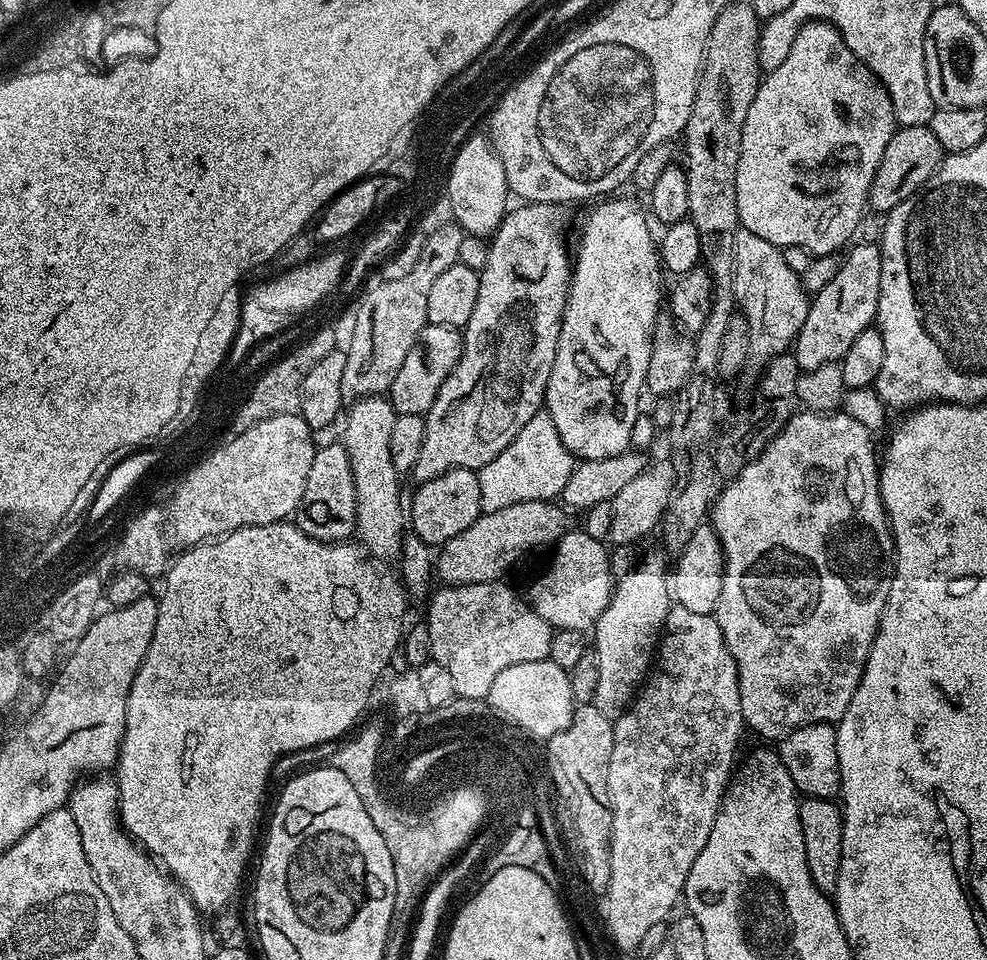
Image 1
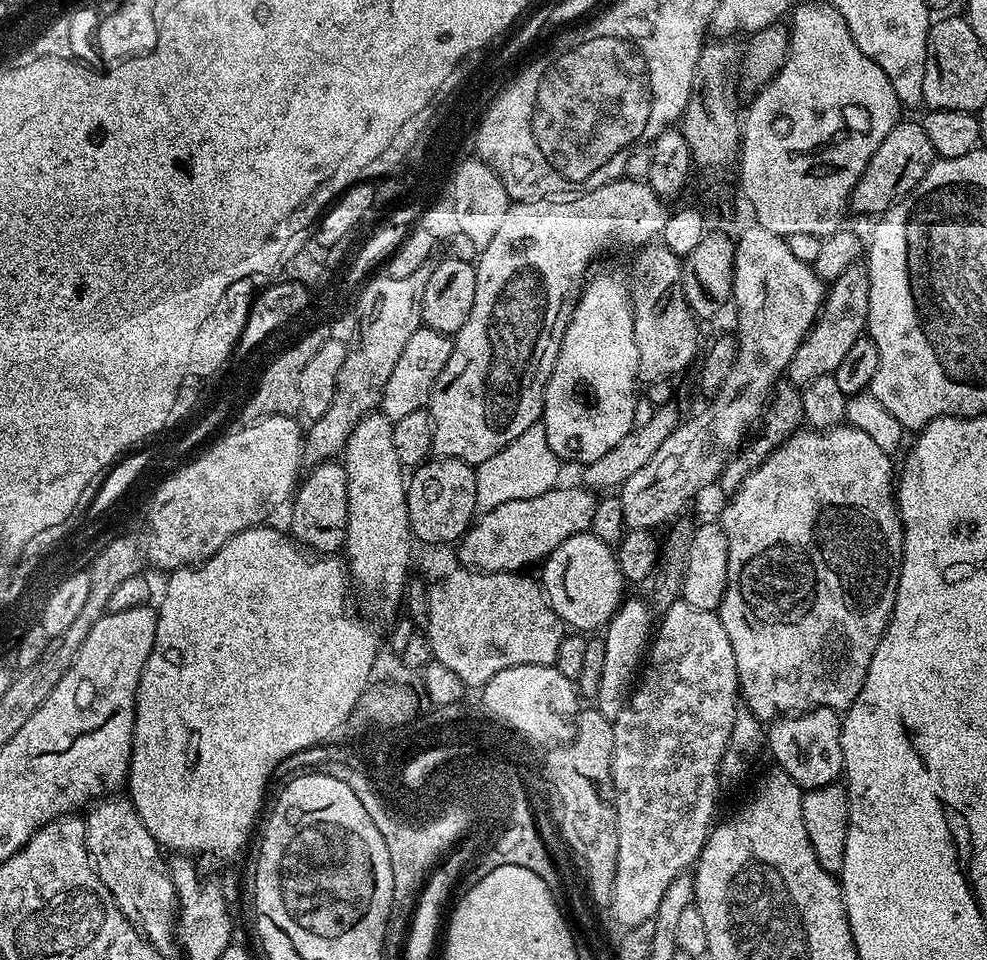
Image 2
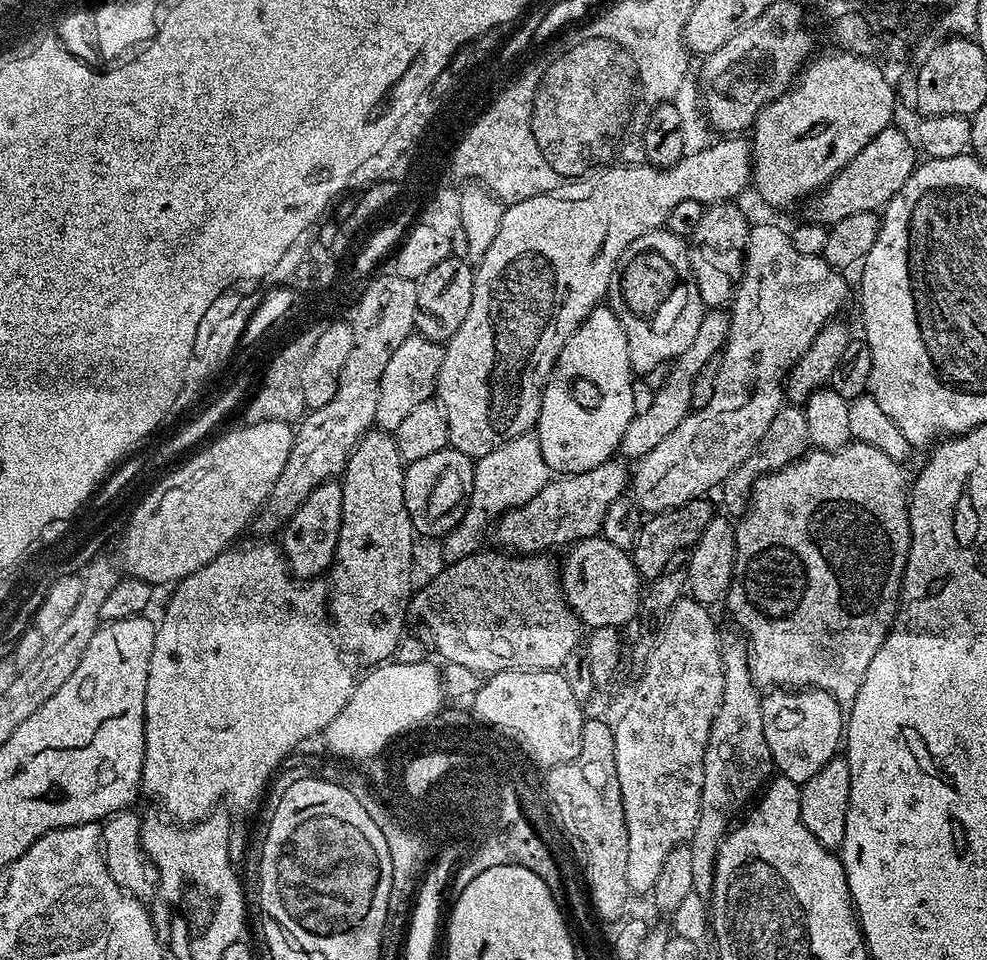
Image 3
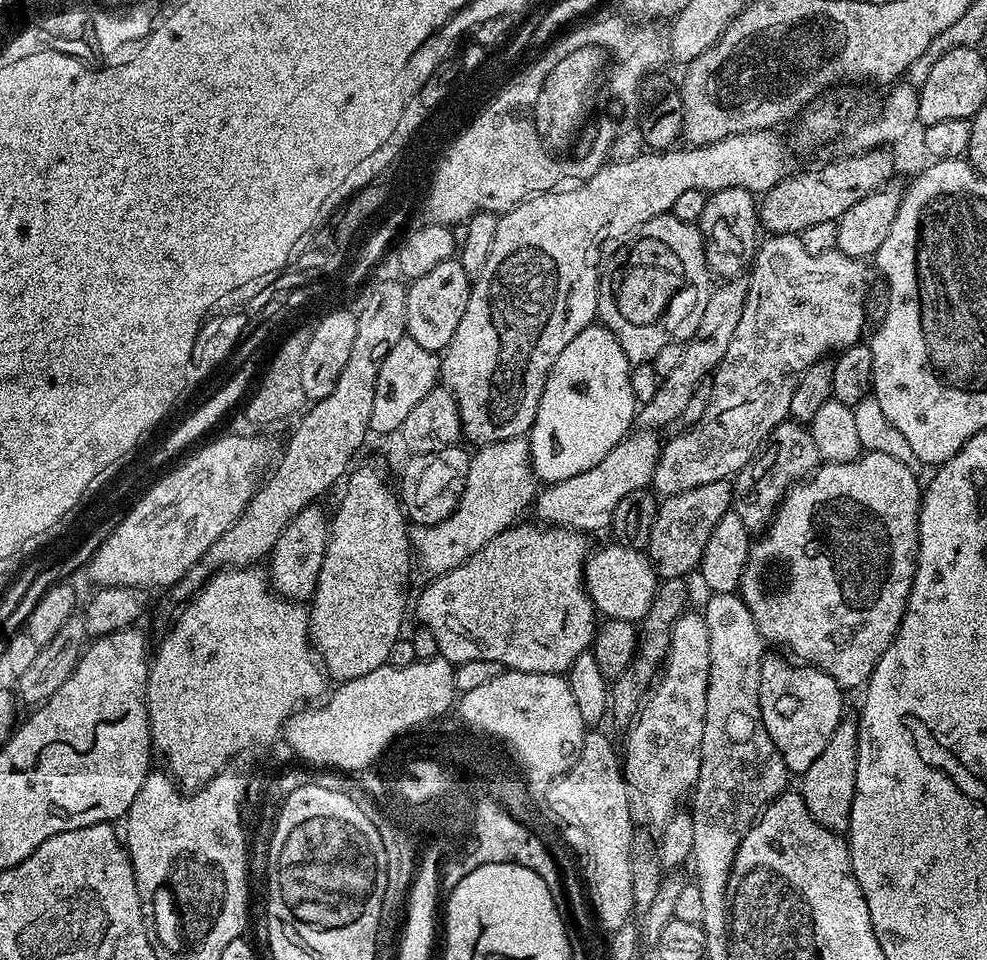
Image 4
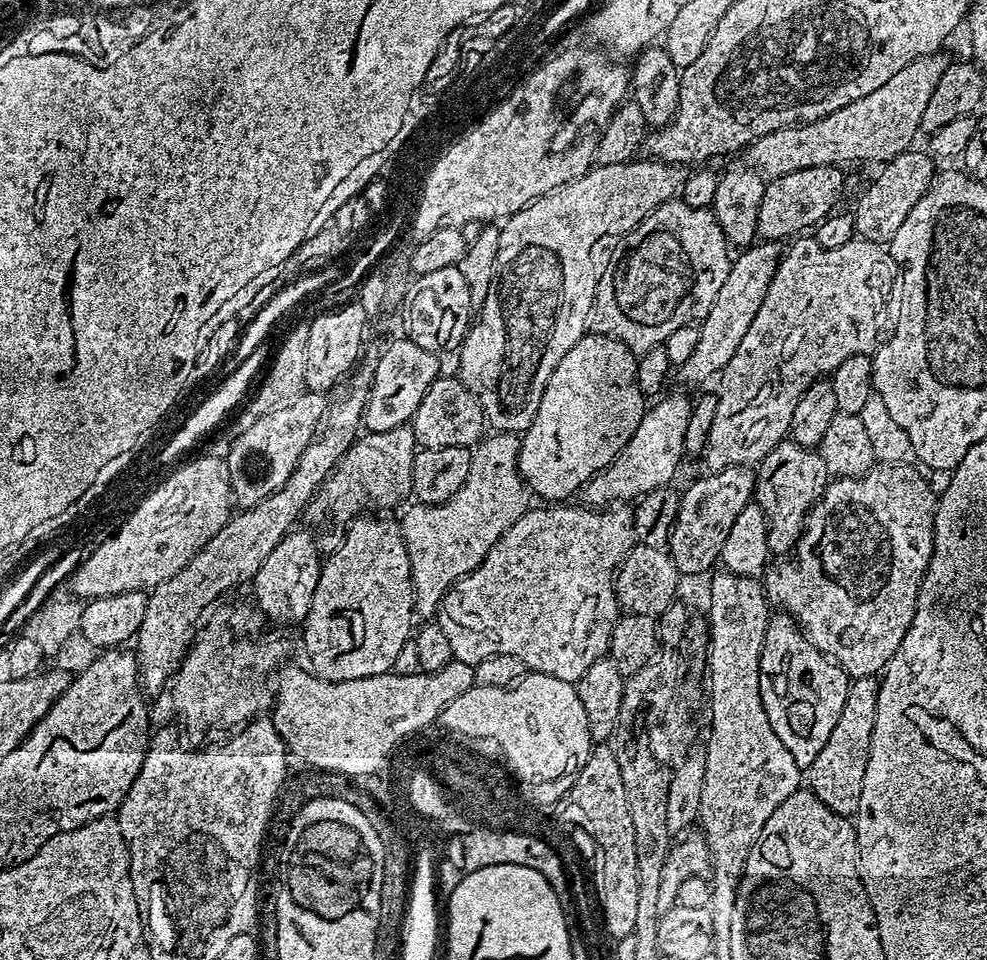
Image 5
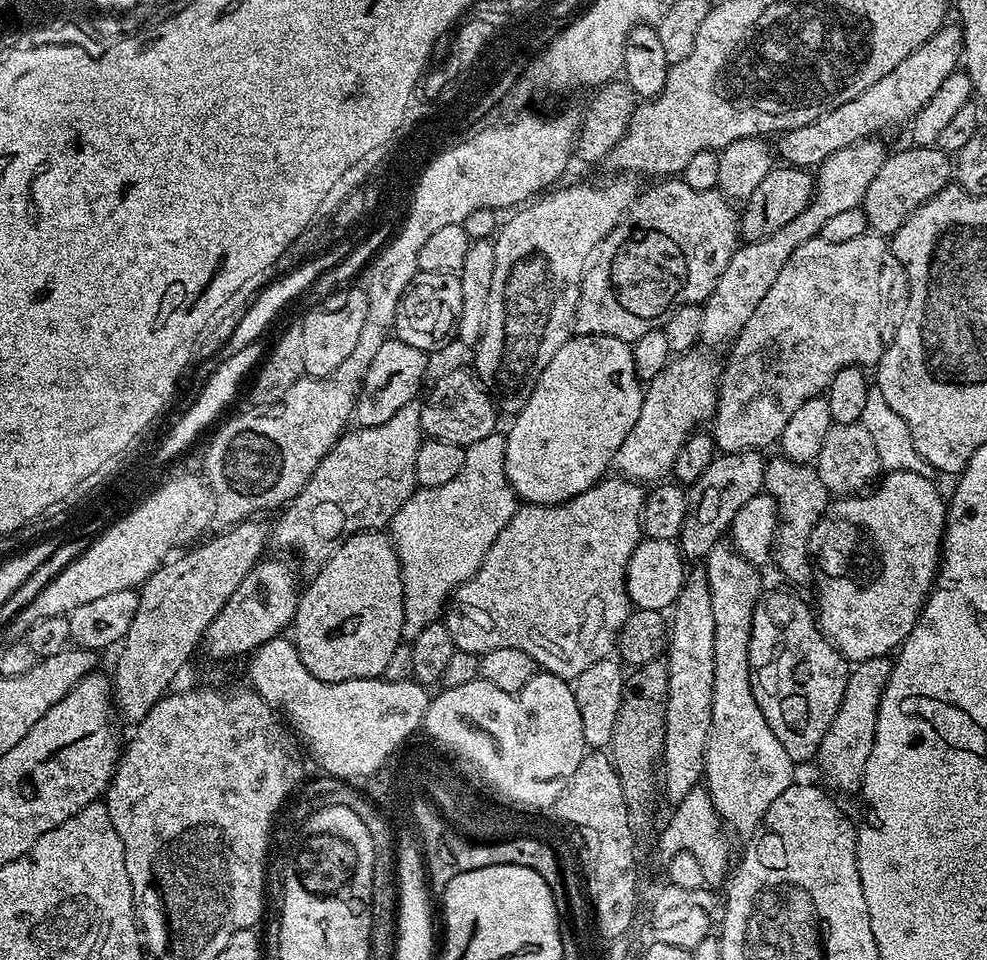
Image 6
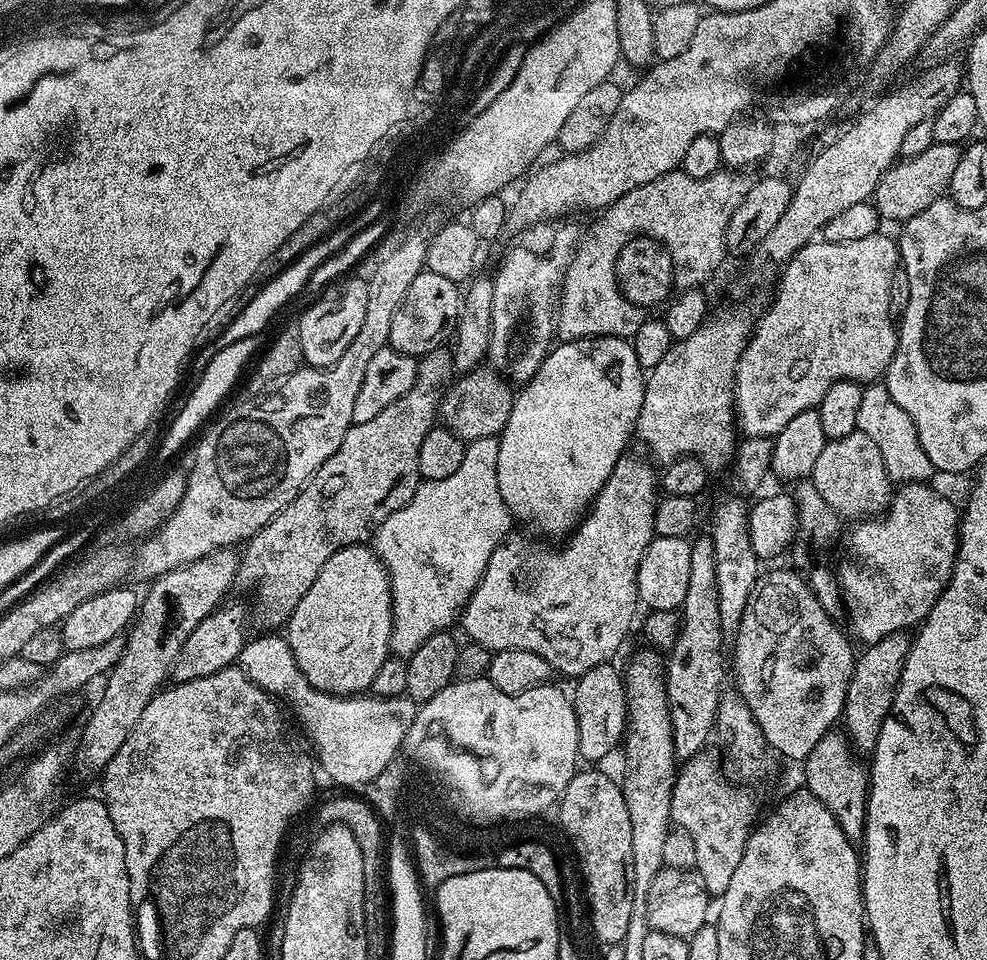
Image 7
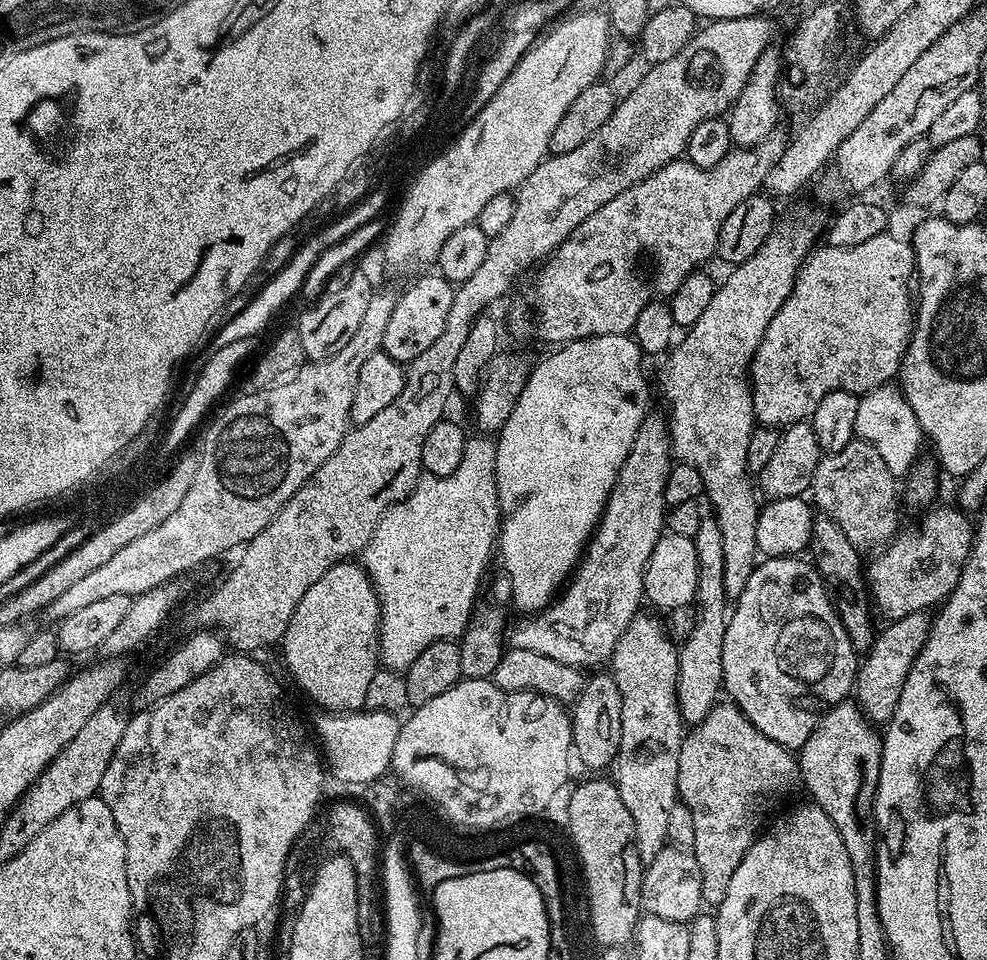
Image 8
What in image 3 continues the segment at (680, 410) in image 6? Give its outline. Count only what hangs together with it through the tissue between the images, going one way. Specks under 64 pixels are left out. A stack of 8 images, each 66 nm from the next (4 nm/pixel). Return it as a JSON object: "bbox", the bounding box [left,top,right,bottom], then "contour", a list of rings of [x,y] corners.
{"bbox":[494,458,630,554],"contour":[[[609,458],[602,466],[594,466],[594,470],[573,472],[549,479],[548,484],[542,486],[542,490],[538,490],[534,498],[530,498],[530,502],[526,502],[521,508],[511,508],[495,521],[494,536],[496,532],[496,540],[500,543],[497,545],[512,554],[544,554],[552,550],[548,548],[560,548],[563,544],[571,546],[577,540],[588,540],[591,536],[601,535],[606,510],[615,499],[625,495],[630,484],[630,468],[627,468],[629,465],[619,462],[624,463],[616,458]]]}

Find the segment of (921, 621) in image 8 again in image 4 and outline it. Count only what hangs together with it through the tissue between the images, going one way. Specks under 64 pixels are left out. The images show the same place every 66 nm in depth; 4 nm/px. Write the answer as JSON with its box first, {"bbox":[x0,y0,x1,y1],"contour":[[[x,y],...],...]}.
{"bbox":[798,719,860,833],"contour":[[[841,719],[840,725],[830,734],[826,750],[814,758],[814,762],[799,777],[798,791],[806,802],[806,810],[823,828],[831,832],[847,833],[850,810],[854,806],[856,767],[858,766],[858,734],[860,729],[855,719]]]}

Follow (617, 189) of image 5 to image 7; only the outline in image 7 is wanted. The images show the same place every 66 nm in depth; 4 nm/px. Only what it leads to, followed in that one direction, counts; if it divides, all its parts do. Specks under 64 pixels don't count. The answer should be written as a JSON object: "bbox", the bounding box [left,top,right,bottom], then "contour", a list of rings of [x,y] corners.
{"bbox":[487,218,582,386],"contour":[[[568,218],[550,220],[542,224],[531,224],[519,233],[520,236],[508,248],[504,261],[500,264],[492,282],[492,329],[490,330],[490,346],[487,363],[499,372],[505,380],[516,386],[523,386],[542,366],[544,357],[548,355],[554,344],[556,330],[556,310],[560,298],[560,285],[564,282],[564,271],[576,252],[576,245],[582,236],[582,228]]]}

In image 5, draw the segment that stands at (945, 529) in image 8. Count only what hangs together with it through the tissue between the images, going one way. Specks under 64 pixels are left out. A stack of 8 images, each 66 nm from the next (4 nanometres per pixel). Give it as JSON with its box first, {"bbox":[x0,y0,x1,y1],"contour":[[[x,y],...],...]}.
{"bbox":[762,462,938,678],"contour":[[[876,462],[861,476],[829,479],[804,517],[804,531],[796,541],[794,551],[787,558],[777,559],[776,565],[763,573],[762,589],[768,604],[777,604],[780,607],[777,609],[787,613],[805,638],[849,678],[883,673],[898,646],[902,646],[910,622],[914,622],[918,594],[932,557],[938,499],[923,474],[912,462]]]}

